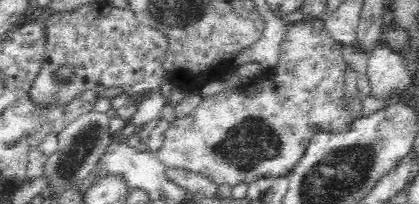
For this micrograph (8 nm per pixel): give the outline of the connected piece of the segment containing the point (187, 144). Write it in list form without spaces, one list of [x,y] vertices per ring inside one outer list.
[[[305,18],[291,23],[282,36],[276,68],[261,73],[261,80],[253,86],[253,94],[244,94],[244,88],[226,87],[218,94],[203,98],[196,110],[186,117],[175,118],[164,132],[164,144],[157,154],[159,161],[166,167],[186,169],[201,174],[218,186],[228,184],[230,188],[238,184],[250,186],[262,179],[289,176],[304,156],[312,136],[318,132],[346,134],[362,116],[363,100],[358,94],[347,96],[347,64],[340,50],[342,44],[328,36],[319,18]]]

